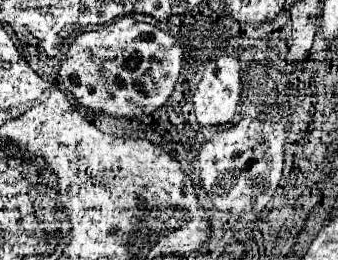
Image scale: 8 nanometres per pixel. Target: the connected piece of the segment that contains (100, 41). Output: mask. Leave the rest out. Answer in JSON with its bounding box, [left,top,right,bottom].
[58,16,182,116]

